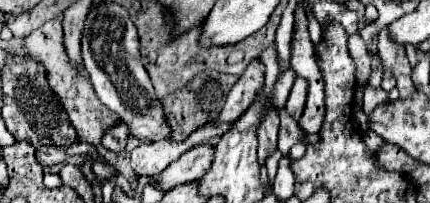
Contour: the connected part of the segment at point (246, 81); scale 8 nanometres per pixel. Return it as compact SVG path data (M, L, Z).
M252 60L248 64L246 72L232 86L232 90L226 98L224 110L220 112L216 122L234 122L234 120L238 120L248 110L248 106L254 102L254 96L258 96L258 92L262 90L264 74L266 74L264 64L260 60Z

